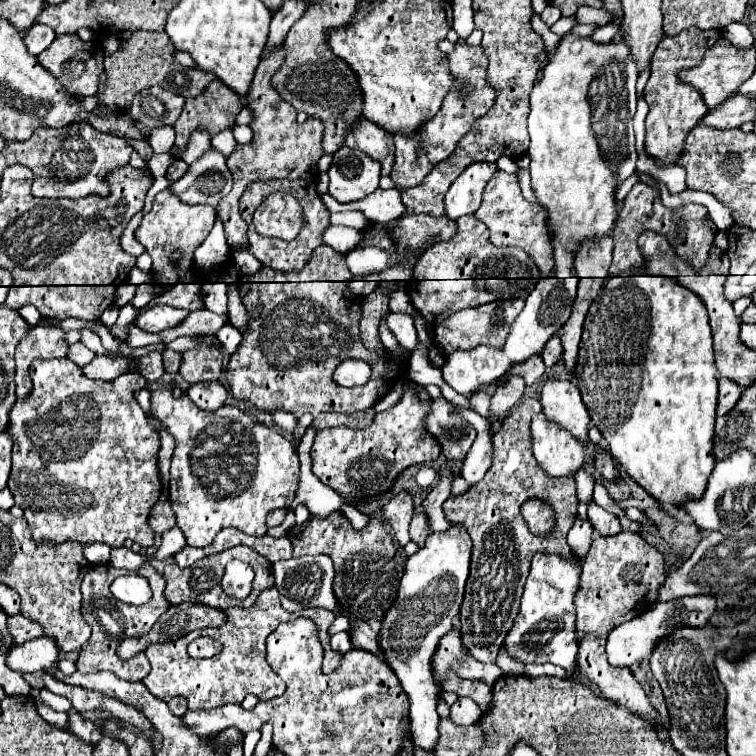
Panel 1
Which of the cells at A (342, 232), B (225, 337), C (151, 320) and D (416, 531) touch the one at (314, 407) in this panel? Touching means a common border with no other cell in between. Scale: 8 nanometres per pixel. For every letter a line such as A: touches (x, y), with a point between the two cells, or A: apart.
A: touches (333, 249)
B: touches (238, 345)
C: apart
D: apart

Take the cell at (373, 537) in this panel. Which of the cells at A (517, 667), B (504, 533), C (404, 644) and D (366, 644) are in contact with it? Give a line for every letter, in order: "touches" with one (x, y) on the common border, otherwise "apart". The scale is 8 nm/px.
A: apart
B: apart
C: touches (396, 591)
D: touches (359, 620)

